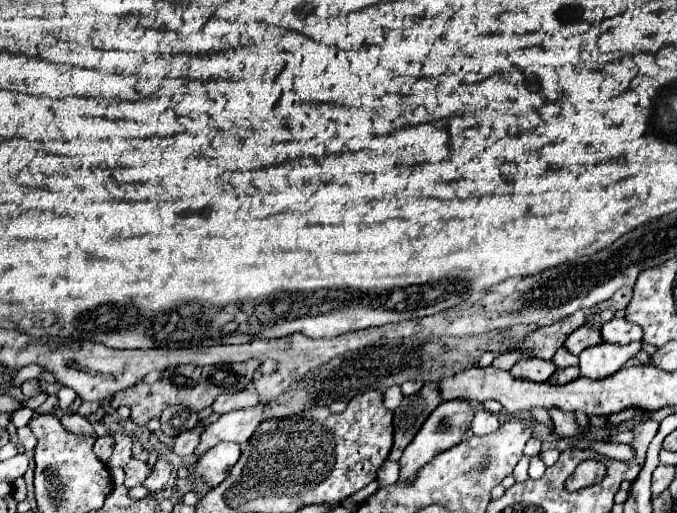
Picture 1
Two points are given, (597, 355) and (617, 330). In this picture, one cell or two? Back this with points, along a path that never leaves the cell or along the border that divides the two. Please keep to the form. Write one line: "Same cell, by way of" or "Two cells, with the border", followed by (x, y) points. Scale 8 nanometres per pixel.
Two cells, with the border (603, 341), (621, 345), (629, 344), (633, 341), (641, 341)

